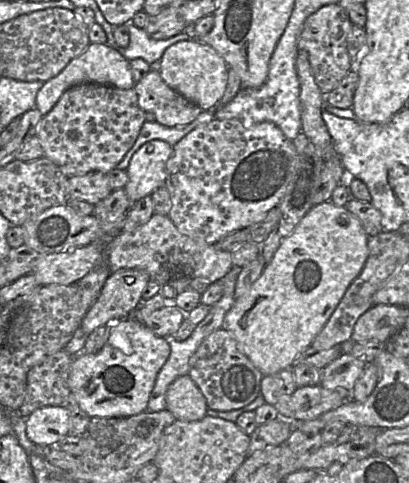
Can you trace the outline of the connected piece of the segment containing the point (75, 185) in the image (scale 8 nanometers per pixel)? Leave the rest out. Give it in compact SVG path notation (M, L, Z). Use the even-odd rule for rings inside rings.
M93 171L68 178L68 197L96 205L112 193L108 175Z

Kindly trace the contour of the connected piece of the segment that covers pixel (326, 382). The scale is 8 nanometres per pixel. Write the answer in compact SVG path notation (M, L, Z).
M341 354L336 360L329 363L321 371L320 385L329 390L344 388L352 391L358 378L363 373L367 363L349 354Z

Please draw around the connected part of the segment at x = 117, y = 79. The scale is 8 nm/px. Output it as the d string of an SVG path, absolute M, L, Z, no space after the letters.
M91 43L82 54L71 60L58 75L44 82L37 93L35 107L43 116L46 115L65 91L82 83L108 85L123 90L131 89L135 85L130 62L119 52L117 47L111 47L106 43Z

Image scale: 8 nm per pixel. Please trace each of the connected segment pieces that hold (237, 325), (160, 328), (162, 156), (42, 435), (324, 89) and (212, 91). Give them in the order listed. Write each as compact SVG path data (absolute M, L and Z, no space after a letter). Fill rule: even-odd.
M331 201L314 205L292 234L281 243L250 290L235 300L232 308L225 315L223 328L233 335L239 349L263 376L292 369L296 357L311 346L349 285L361 273L369 255L368 239L369 236L361 221L345 206L336 206ZM340 217L345 218L347 225L338 223Z
M165 299L165 306L158 310L139 309L132 316L147 326L157 336L166 338L176 332L186 314L176 306L175 299Z
M152 140L144 143L134 153L126 170L129 180L124 187L133 204L165 186L166 163L172 148L163 140Z
M59 406L39 408L25 419L25 432L35 445L55 445L70 432L69 412Z
M338 4L320 7L303 23L298 38L298 50L307 52L313 77L324 96L336 88L351 70L351 60L347 52L347 37L352 25L347 12Z
M185 40L169 46L160 59L159 72L168 86L202 110L214 110L227 85L228 67L224 59L202 40Z

